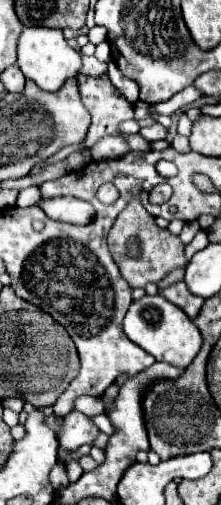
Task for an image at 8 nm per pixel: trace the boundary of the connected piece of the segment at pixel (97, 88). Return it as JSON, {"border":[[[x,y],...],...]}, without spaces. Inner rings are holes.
{"border":[[[78,75],[76,79],[80,97],[92,115],[92,125],[84,139],[84,145],[92,147],[106,135],[120,135],[118,123],[124,119],[134,119],[134,107],[116,91],[106,75],[98,79]]]}

